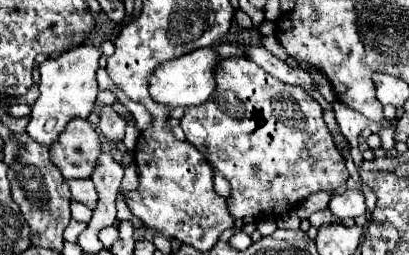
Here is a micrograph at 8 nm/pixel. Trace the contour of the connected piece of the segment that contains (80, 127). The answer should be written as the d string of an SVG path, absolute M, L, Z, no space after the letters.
M73 118L59 136L59 142L49 148L49 158L67 180L89 178L95 170L99 152L101 140L91 122Z

